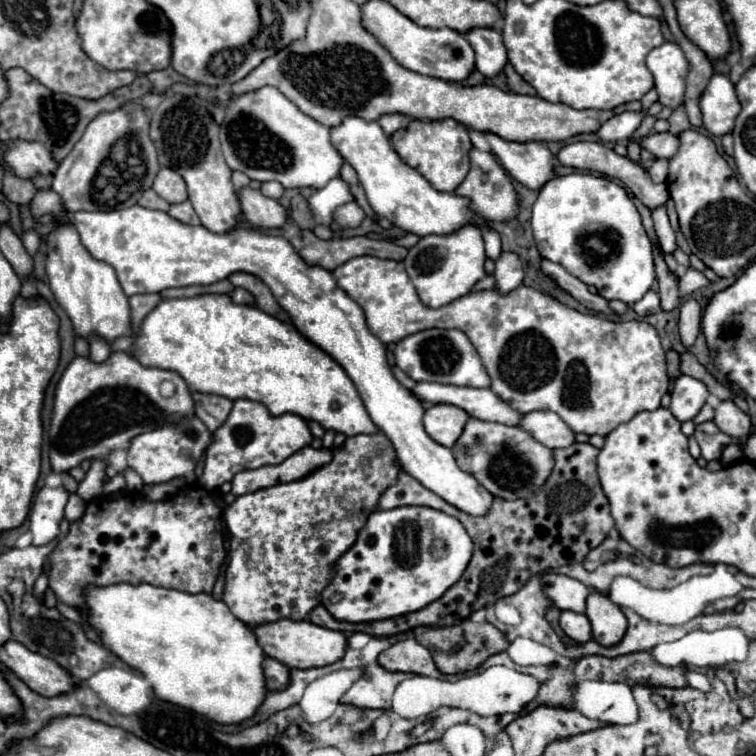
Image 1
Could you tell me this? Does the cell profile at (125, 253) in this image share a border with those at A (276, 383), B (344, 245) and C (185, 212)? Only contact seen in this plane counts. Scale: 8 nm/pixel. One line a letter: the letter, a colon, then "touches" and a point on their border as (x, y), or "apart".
A: touches (341, 367)
B: touches (305, 259)
C: touches (181, 221)

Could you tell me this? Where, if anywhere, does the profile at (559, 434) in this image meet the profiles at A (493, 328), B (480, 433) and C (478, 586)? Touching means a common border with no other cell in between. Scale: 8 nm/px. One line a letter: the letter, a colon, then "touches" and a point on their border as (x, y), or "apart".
A: touches (557, 415)
B: touches (534, 437)
C: touches (564, 447)

